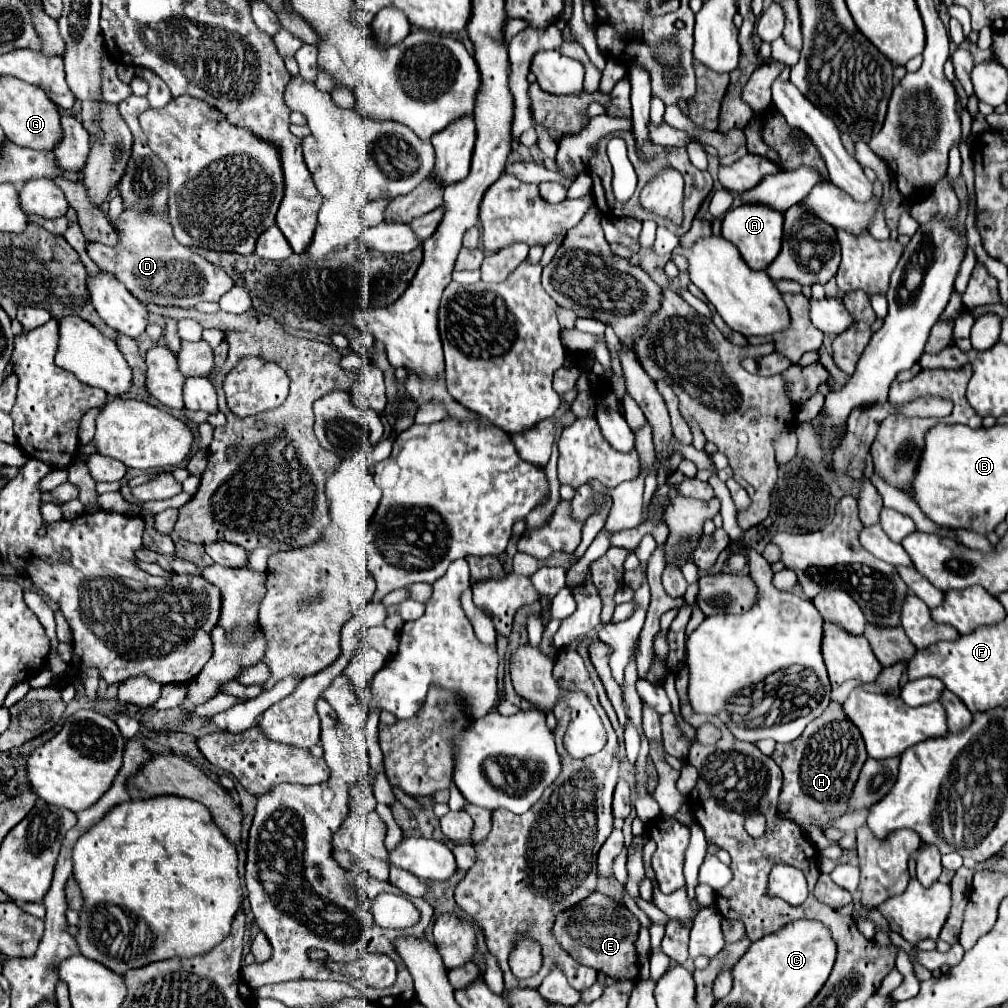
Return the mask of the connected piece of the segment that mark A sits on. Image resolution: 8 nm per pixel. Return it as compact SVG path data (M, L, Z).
M743 203L739 207L733 207L723 217L723 237L733 241L745 259L745 263L753 271L767 269L773 259L781 251L781 239L783 239L783 213L775 211L761 203Z

